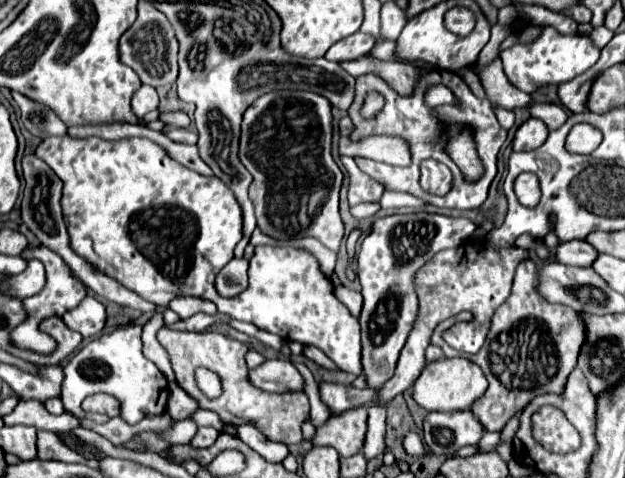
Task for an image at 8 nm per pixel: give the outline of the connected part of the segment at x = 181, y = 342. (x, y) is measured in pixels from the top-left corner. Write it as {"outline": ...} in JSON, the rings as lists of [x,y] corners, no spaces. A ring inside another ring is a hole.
{"outline":[[[160,329],[156,339],[160,345],[168,351],[178,385],[190,393],[202,409],[214,411],[220,415],[222,423],[226,425],[244,425],[250,423],[254,425],[266,439],[270,441],[280,441],[284,445],[296,445],[302,441],[302,423],[310,417],[310,403],[304,393],[266,393],[250,385],[248,381],[248,367],[244,361],[244,355],[248,347],[240,341],[234,341],[230,337],[224,337],[220,333],[180,333],[180,331],[170,331],[170,329]],[[198,367],[206,367],[214,371],[220,381],[222,381],[222,395],[216,399],[206,397],[196,381],[194,381],[194,371]]]}

